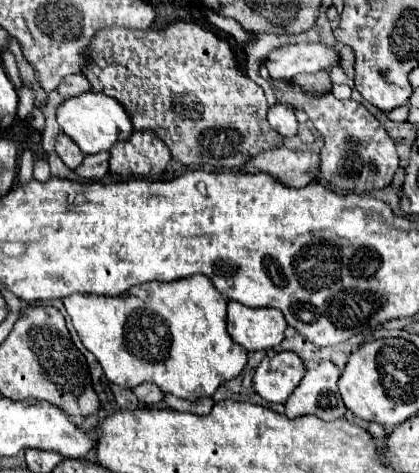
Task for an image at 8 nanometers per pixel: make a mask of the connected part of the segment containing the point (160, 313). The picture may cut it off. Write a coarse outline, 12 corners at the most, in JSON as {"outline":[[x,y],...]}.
{"outline":[[203,274],[63,302],[121,388],[195,402],[247,362]]}

